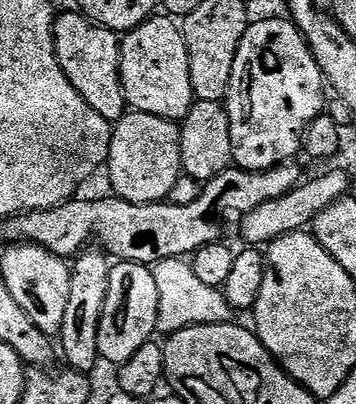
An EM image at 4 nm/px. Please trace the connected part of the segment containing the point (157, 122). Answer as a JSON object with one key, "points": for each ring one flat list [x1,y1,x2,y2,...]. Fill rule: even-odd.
{"points":[[128,111,121,120,114,122,111,131,111,148,107,151,105,170,111,176,111,185,114,196,122,201,137,203,138,205,153,205,163,203,170,198,173,183,184,176,183,159,181,157,181,139,179,138,180,126,174,121,166,121,157,115,136,113]]}

